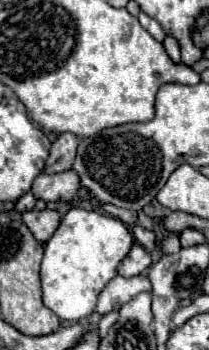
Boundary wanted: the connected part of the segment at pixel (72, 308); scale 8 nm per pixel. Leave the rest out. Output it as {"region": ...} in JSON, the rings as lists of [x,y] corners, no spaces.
{"region":[[[79,207],[69,209],[57,231],[45,243],[45,255],[41,263],[45,307],[49,307],[63,321],[79,321],[89,317],[95,311],[99,291],[117,275],[117,265],[129,253],[133,243],[135,239],[123,221]]]}

